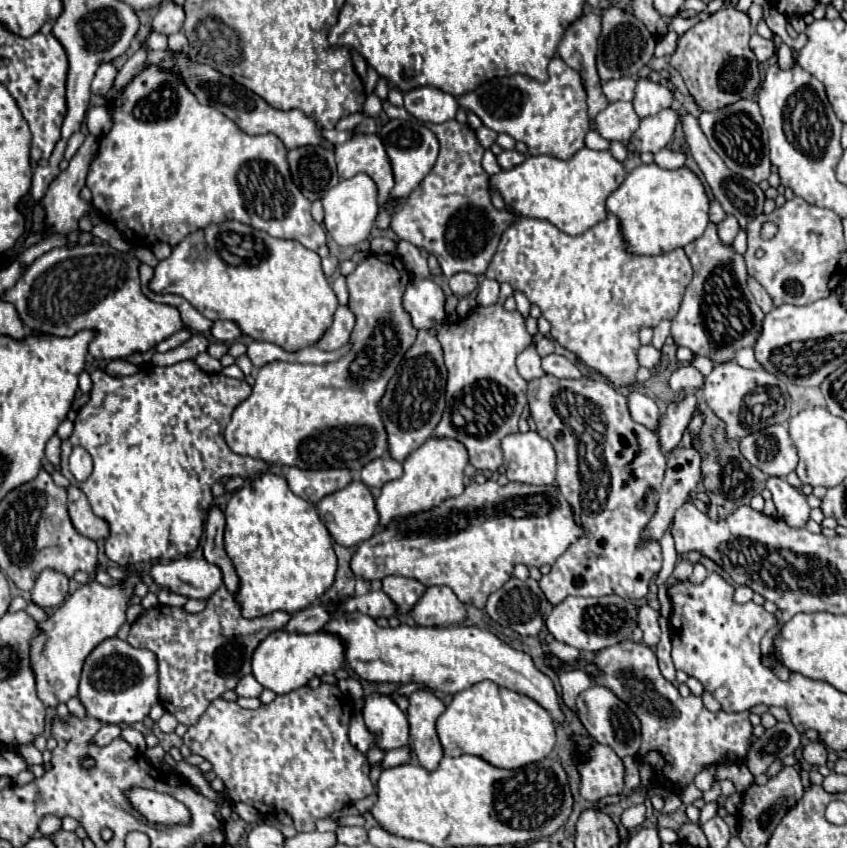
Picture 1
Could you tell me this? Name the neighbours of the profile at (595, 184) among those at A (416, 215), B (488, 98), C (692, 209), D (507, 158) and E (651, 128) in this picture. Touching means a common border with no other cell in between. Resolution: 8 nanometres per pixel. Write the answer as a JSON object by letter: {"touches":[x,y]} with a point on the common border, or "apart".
{"A":{"touches":[513,210]},"B":{"touches":[555,156]},"C":{"touches":[612,192]},"D":{"touches":[517,165]},"E":"apart"}

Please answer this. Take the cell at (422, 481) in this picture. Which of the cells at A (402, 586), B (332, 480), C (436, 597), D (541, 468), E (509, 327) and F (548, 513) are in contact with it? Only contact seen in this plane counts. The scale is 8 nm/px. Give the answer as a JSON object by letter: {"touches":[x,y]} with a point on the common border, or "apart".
{"A":"apart","B":"apart","C":"apart","D":"apart","E":{"touches":[458,441]},"F":{"touches":[423,510]}}

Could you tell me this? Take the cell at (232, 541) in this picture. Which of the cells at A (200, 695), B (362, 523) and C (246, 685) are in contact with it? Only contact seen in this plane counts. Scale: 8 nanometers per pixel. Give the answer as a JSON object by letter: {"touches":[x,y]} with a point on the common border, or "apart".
{"A":{"touches":[256,616]},"B":{"touches":[323,523]},"C":"apart"}

